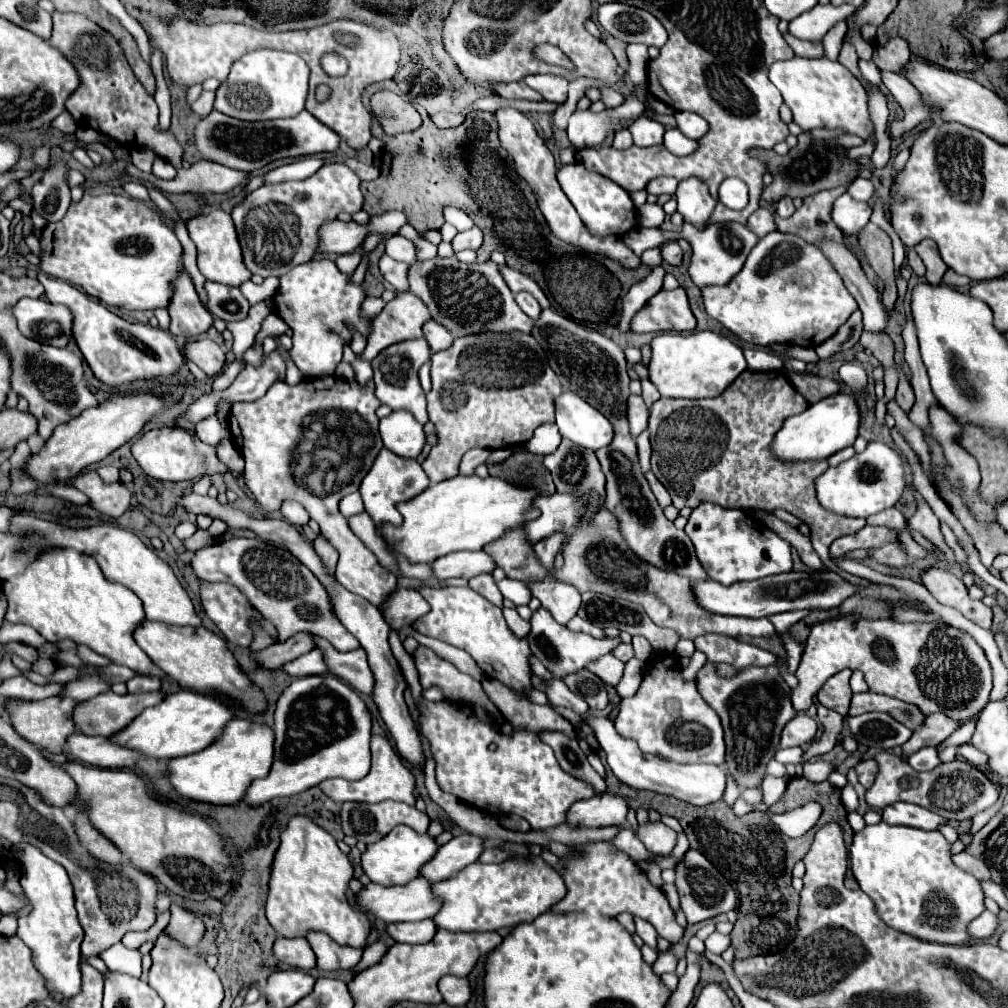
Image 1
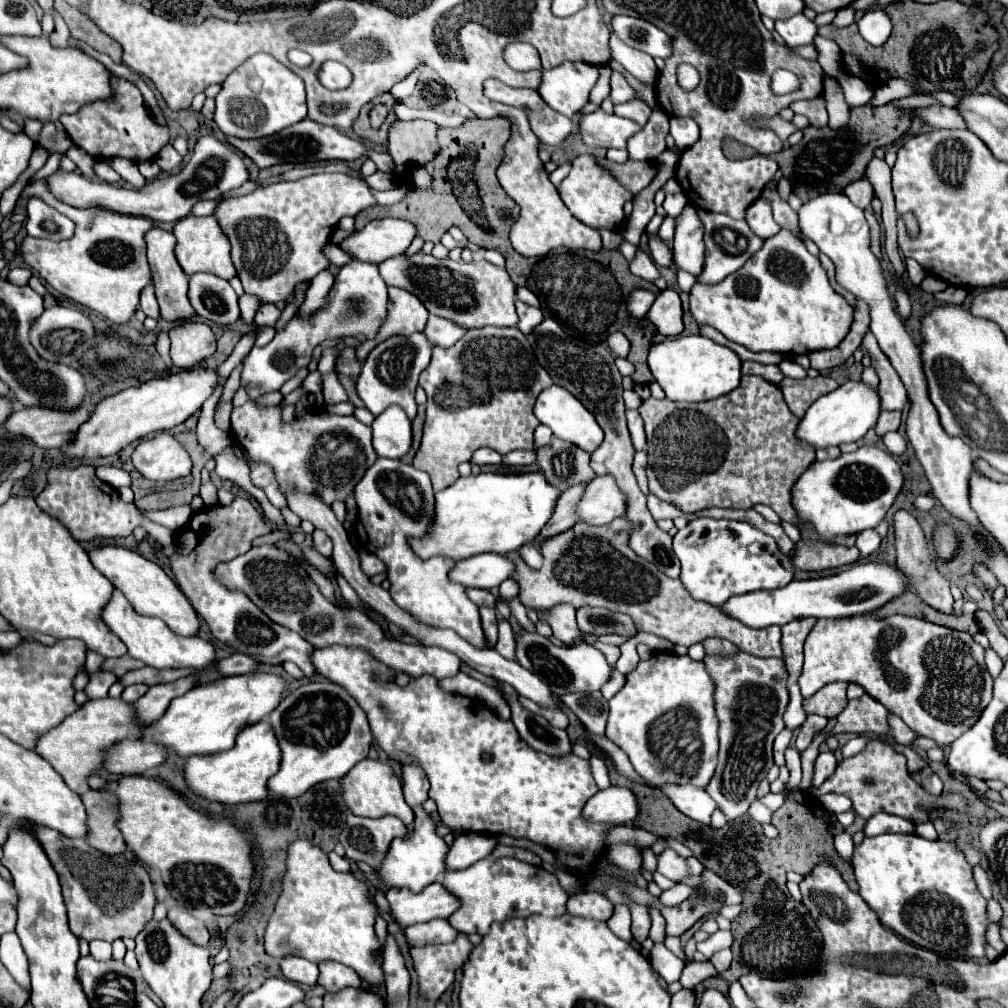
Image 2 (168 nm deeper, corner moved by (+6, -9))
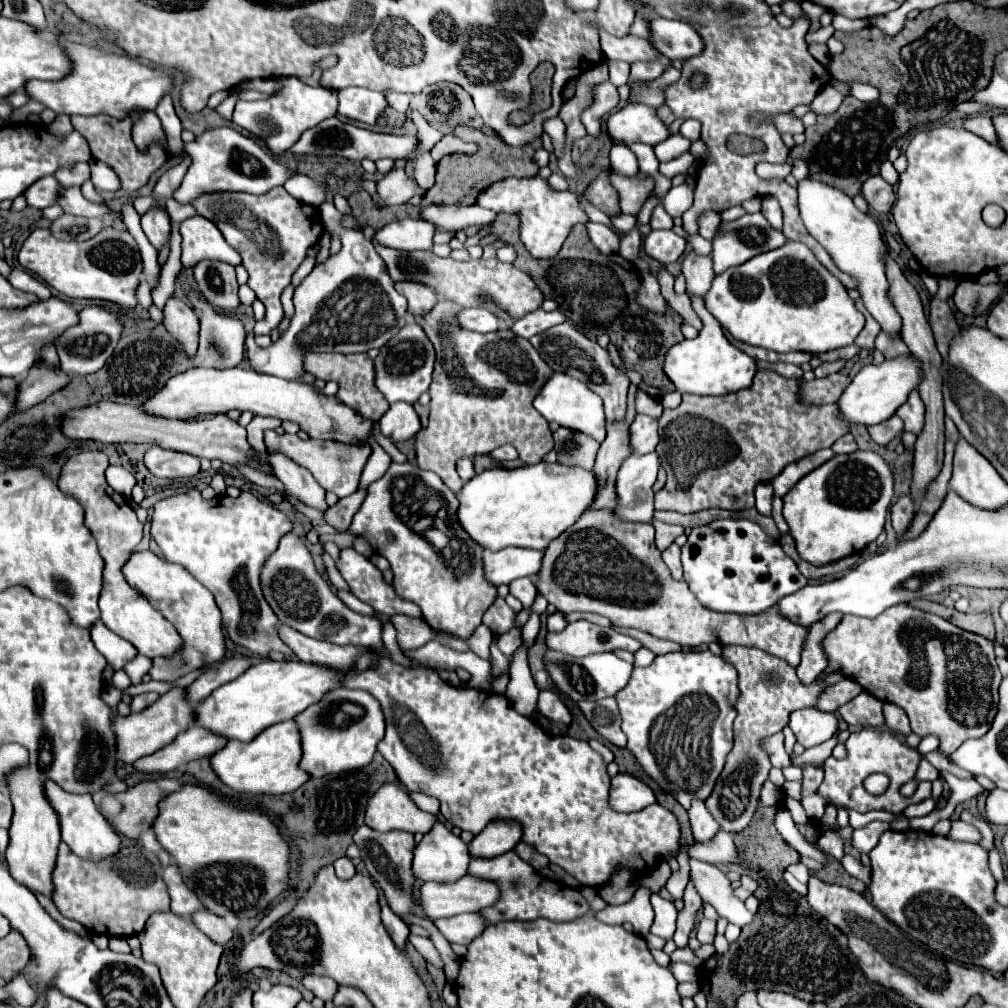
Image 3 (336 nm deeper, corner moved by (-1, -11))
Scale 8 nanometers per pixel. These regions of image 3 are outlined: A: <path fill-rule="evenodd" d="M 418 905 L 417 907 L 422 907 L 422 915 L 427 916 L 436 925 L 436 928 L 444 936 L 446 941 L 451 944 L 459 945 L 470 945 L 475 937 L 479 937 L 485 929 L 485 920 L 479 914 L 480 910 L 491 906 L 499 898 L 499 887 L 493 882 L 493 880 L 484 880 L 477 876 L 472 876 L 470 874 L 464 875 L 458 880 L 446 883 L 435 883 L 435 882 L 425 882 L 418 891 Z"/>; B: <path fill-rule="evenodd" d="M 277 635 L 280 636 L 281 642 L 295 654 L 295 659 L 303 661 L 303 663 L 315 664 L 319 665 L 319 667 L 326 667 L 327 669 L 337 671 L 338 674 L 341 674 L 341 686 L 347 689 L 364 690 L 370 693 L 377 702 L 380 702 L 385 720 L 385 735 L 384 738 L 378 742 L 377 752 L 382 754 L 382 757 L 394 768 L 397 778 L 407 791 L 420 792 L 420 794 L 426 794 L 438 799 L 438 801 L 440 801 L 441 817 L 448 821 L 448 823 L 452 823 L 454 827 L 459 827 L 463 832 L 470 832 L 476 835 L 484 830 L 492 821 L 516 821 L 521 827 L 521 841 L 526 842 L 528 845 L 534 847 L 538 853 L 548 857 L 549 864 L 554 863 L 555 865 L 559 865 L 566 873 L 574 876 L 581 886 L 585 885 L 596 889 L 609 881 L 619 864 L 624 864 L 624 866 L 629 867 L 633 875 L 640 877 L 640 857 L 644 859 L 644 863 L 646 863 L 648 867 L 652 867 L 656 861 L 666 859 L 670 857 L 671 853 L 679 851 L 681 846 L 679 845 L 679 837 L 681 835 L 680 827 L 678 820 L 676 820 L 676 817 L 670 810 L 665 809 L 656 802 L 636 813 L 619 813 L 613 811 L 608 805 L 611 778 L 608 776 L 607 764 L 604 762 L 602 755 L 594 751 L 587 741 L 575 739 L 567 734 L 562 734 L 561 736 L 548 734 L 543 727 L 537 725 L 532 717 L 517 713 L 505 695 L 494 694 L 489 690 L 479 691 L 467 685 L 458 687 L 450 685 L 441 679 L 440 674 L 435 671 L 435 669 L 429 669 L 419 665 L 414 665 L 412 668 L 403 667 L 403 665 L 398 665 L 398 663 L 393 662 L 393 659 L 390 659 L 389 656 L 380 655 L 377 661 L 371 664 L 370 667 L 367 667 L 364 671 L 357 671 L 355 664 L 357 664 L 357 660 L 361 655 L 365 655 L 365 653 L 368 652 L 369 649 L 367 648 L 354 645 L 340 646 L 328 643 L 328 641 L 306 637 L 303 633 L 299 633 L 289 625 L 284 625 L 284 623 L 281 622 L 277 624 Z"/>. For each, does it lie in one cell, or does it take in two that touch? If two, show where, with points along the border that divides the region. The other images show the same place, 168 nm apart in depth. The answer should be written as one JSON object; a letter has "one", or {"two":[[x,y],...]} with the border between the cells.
{"A":{"two":[[478,913],[462,912],[453,916],[436,918],[433,921]]},"B":"one"}

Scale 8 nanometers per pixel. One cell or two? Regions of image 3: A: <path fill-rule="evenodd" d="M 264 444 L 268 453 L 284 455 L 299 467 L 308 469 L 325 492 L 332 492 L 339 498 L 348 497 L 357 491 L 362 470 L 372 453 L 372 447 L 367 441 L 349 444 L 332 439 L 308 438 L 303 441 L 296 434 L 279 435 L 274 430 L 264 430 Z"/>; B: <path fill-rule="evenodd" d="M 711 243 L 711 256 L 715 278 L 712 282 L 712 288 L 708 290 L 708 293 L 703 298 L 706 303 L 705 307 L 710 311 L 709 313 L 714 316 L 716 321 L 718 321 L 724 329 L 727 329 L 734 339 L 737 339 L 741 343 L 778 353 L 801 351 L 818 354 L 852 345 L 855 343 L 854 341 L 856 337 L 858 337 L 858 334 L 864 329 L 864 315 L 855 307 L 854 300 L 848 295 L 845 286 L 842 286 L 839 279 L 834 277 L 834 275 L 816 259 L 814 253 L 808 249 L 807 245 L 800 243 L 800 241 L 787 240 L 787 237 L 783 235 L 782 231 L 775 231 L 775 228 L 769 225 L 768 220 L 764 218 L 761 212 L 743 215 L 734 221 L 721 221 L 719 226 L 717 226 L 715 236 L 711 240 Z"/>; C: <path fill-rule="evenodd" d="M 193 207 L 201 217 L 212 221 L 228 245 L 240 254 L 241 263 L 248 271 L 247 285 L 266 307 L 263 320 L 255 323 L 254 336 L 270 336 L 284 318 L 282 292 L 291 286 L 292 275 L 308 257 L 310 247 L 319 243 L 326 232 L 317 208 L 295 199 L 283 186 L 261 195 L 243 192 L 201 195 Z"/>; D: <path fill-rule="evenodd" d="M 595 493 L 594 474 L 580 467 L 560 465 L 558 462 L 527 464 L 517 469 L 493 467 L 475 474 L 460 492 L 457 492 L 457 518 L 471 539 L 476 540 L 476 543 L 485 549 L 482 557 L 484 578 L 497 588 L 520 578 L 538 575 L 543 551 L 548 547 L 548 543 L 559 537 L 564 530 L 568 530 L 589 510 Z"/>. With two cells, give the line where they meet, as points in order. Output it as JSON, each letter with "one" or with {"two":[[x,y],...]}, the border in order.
{"A":"one","B":{"two":[[786,239],[781,245],[756,254],[741,264],[727,268],[715,276]]},"C":"one","D":{"two":[[485,550],[498,550],[504,546],[513,545],[542,551]]}}

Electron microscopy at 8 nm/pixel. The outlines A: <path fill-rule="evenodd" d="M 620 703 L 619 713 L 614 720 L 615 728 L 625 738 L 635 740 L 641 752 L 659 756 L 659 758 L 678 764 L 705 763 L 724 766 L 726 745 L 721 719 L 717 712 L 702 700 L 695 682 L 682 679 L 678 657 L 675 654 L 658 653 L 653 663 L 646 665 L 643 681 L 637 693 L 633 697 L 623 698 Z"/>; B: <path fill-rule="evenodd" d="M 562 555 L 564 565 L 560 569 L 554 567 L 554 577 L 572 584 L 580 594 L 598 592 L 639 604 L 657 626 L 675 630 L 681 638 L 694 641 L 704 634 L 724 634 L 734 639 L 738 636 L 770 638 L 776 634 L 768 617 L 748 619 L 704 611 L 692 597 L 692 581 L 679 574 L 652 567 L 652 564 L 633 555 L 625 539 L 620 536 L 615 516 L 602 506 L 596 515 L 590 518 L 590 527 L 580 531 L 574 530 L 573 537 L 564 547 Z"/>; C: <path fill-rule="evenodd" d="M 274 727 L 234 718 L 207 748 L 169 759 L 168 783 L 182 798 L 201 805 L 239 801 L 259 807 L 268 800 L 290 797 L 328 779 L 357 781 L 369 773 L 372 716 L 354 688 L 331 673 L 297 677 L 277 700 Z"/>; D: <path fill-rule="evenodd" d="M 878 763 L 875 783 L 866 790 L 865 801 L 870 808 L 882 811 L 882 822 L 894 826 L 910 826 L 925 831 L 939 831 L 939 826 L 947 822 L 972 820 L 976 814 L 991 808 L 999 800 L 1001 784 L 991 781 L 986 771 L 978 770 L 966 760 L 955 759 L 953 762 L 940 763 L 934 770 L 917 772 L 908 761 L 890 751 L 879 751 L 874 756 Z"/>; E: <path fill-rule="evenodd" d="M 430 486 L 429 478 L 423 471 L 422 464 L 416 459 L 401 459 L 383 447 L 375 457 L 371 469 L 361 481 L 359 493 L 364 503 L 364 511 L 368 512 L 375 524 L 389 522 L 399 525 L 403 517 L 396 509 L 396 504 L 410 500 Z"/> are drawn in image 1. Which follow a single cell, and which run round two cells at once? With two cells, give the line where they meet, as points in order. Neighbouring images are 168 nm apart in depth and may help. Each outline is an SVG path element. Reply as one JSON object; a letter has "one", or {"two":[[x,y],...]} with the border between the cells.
{"A":"one","B":"one","C":{"two":[[272,728],[273,758],[268,773],[256,779],[246,789],[242,800]]},"D":{"two":[[882,810],[886,805],[900,800],[936,811],[948,820]]},"E":"one"}

